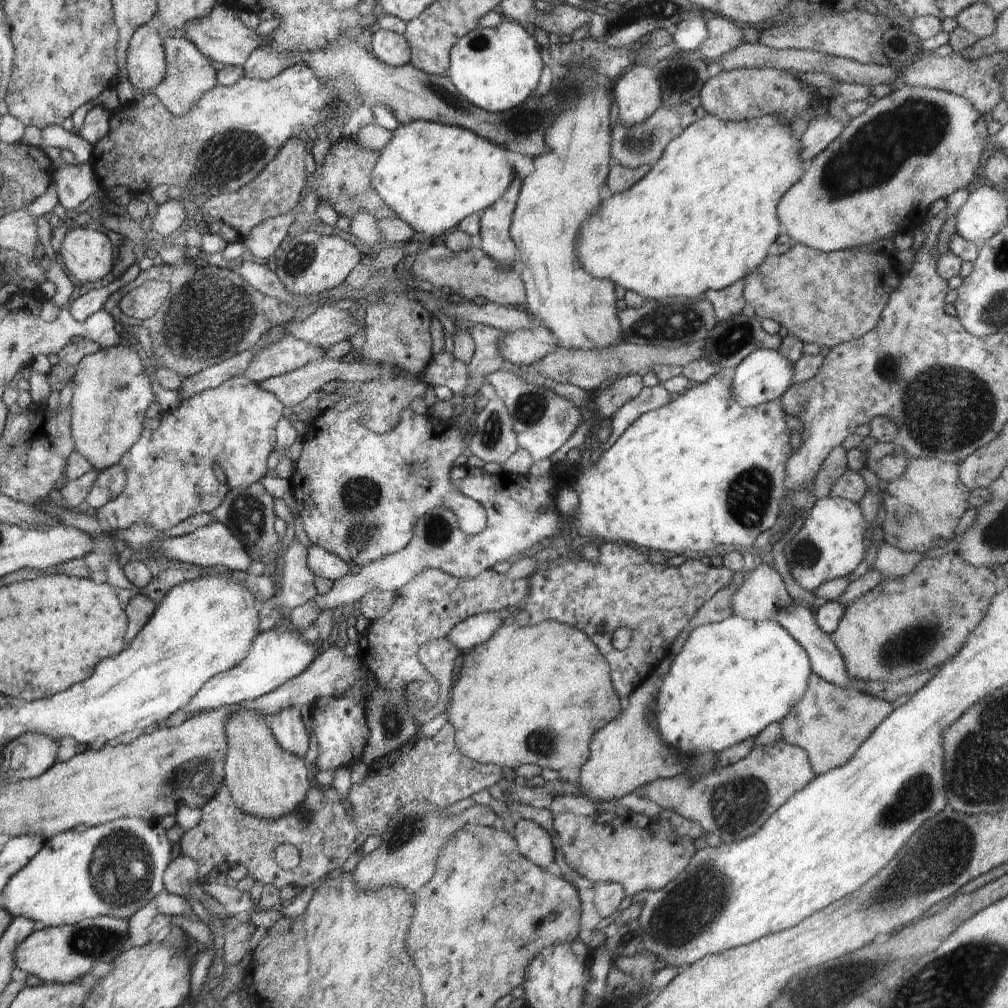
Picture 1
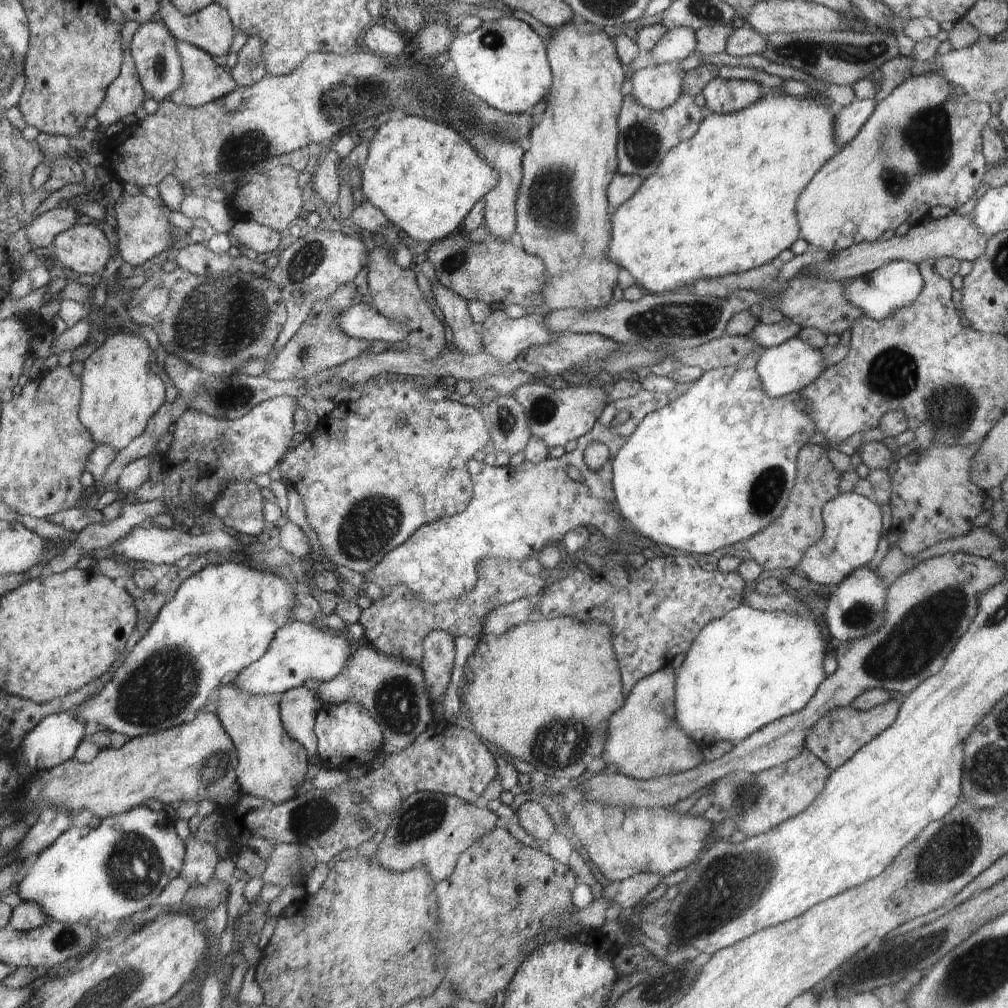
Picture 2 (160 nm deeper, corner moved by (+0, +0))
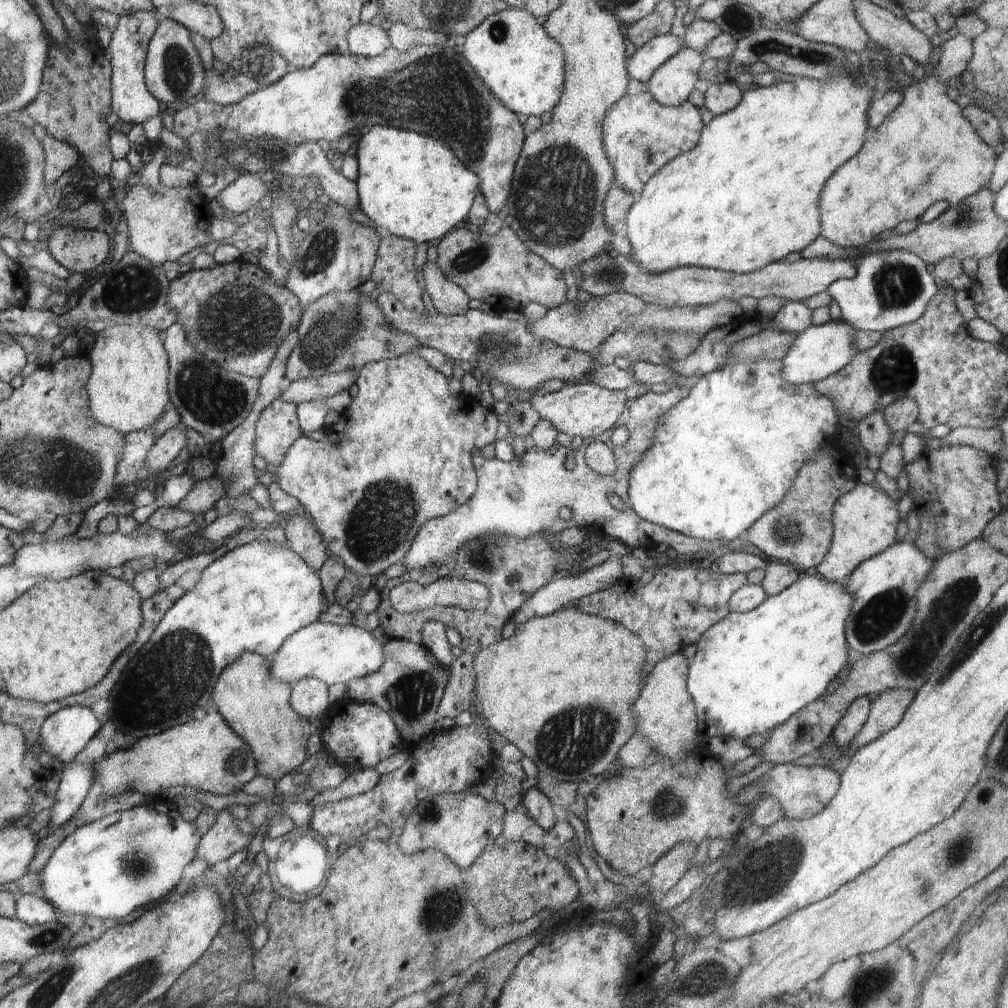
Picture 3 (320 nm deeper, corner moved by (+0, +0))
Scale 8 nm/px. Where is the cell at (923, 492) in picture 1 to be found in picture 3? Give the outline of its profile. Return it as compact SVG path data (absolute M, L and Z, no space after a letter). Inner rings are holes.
M968 445L939 446L921 454L914 463L906 465L909 472L910 489L914 494L914 508L921 516L918 532L912 532L914 541L931 559L937 559L947 552L960 550L965 544L983 536L985 526L1000 512L999 492L996 490L997 472L993 467L994 456L984 450Z

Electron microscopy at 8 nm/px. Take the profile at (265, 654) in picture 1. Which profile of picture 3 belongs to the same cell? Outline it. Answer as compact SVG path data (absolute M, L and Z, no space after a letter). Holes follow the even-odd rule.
M321 621L295 632L270 658L273 675L288 684L296 684L306 677L323 680L326 684L347 684L374 675L386 662L385 644L366 631L364 625L337 625Z

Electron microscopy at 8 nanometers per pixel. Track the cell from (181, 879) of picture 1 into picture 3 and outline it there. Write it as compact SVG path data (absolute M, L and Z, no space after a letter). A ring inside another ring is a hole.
M225 808L217 814L212 828L203 834L196 857L204 857L208 865L214 865L248 848L249 843L248 836L238 828L237 818Z

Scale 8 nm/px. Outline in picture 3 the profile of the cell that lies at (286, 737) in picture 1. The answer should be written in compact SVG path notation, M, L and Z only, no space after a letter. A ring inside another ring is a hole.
M303 678L292 691L291 707L301 716L313 720L328 705L328 686L317 678Z

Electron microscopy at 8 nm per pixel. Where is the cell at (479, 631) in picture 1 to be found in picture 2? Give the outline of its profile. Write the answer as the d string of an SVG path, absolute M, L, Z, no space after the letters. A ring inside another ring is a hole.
M531 597L496 607L488 613L483 632L503 635L516 625L528 621L534 610L538 610L538 600Z

